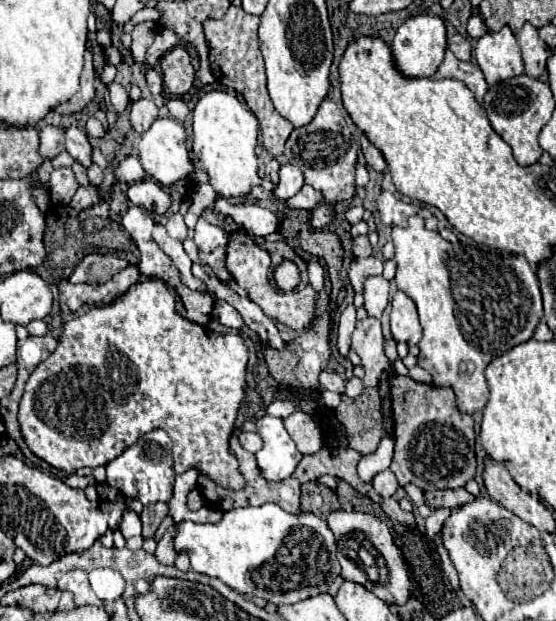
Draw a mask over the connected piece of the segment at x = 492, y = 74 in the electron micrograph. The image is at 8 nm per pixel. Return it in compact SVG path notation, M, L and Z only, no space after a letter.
M508 26L500 28L498 32L486 32L478 40L474 54L488 82L508 80L524 72L520 46Z

